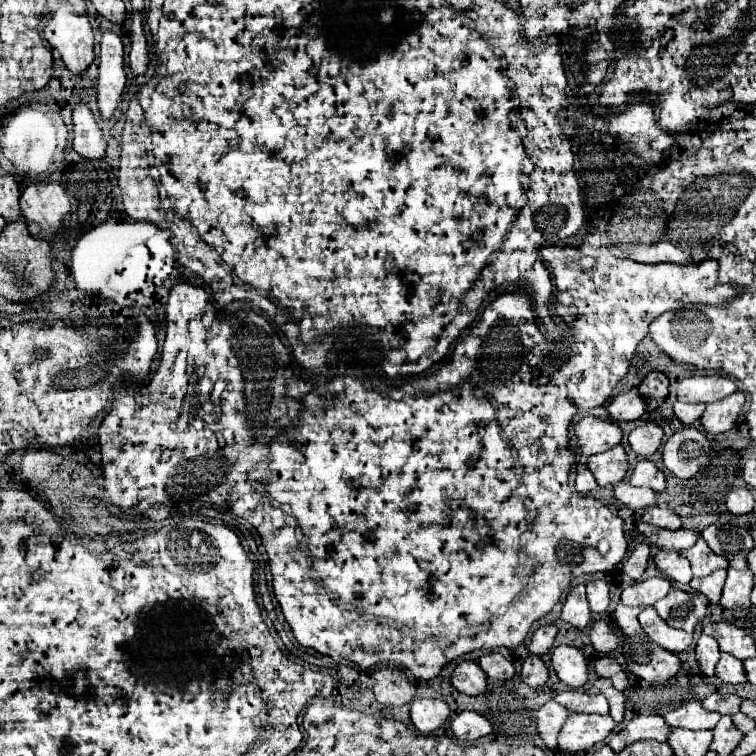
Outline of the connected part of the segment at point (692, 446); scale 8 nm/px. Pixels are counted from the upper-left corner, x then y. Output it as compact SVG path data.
M685 428L681 432L675 432L663 446L663 464L665 468L677 476L677 478L693 478L699 470L703 470L703 460L709 462L709 440L705 438L703 432L697 428Z

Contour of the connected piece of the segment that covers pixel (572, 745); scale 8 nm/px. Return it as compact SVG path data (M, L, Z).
M569 714L567 722L559 732L559 748L569 752L579 752L593 748L603 742L615 728L611 716L597 714Z

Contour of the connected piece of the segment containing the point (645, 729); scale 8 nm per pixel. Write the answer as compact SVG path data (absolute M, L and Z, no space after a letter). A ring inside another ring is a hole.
M657 714L651 716L637 716L629 722L629 726L625 726L621 732L613 734L613 738L607 742L607 746L613 752L621 752L625 746L639 742L639 740L657 740L657 742L665 742L667 734L669 734L669 726L665 724L665 720Z

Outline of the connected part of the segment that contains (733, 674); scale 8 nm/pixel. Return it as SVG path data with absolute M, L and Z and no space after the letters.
M721 654L721 660L715 668L715 676L721 678L723 682L729 684L739 684L745 682L745 670L743 670L743 662L737 660L735 656L729 654Z

